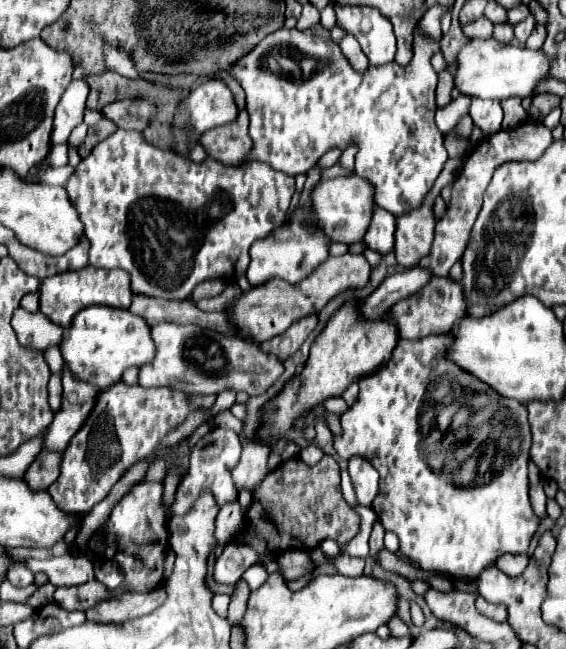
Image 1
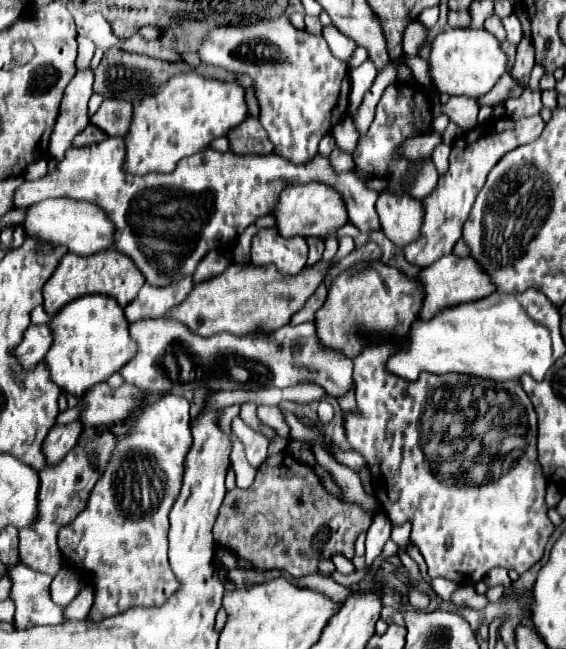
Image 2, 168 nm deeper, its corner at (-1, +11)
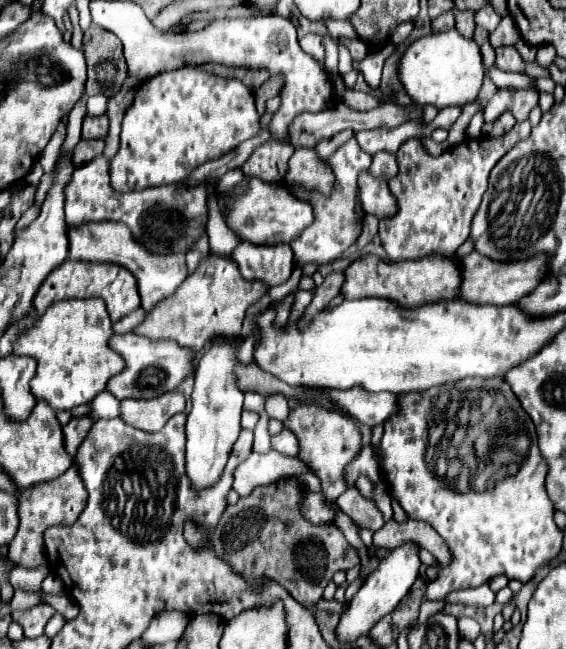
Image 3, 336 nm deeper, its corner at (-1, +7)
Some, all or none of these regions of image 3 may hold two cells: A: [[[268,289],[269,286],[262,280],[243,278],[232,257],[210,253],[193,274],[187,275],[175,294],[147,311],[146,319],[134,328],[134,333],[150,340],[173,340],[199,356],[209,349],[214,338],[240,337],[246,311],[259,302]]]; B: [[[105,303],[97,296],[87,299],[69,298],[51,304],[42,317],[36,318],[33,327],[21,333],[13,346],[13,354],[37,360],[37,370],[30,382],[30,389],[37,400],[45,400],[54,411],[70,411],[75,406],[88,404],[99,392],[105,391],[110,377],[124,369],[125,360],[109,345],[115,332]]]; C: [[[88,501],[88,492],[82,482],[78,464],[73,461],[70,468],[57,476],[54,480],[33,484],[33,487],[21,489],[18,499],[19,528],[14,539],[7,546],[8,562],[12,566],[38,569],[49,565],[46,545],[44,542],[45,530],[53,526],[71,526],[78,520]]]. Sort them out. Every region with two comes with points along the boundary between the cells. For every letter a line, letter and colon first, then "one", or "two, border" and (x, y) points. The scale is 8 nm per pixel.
A: one
B: one
C: one

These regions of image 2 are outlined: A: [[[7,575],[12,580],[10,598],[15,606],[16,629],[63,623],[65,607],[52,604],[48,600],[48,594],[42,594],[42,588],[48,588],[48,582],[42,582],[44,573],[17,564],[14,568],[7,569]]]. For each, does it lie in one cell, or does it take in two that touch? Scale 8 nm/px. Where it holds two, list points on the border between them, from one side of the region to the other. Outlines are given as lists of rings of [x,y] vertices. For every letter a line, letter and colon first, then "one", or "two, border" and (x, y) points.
A: one

